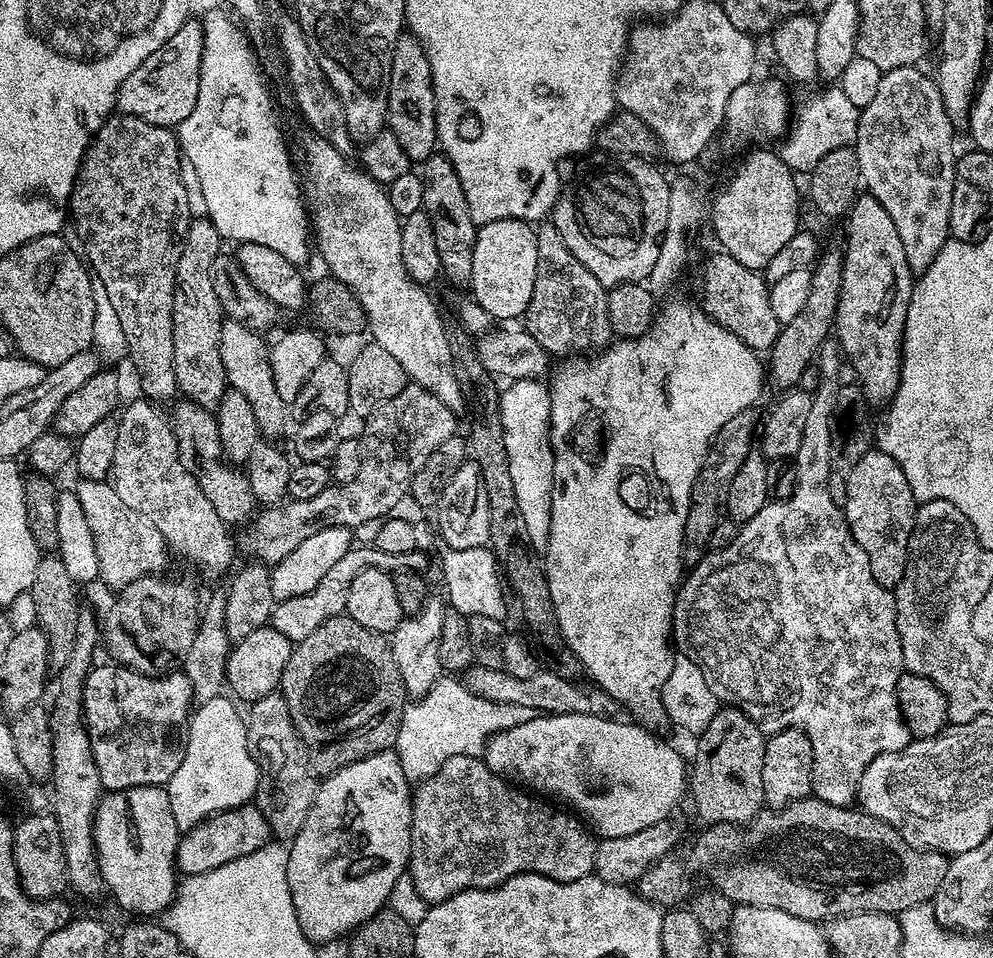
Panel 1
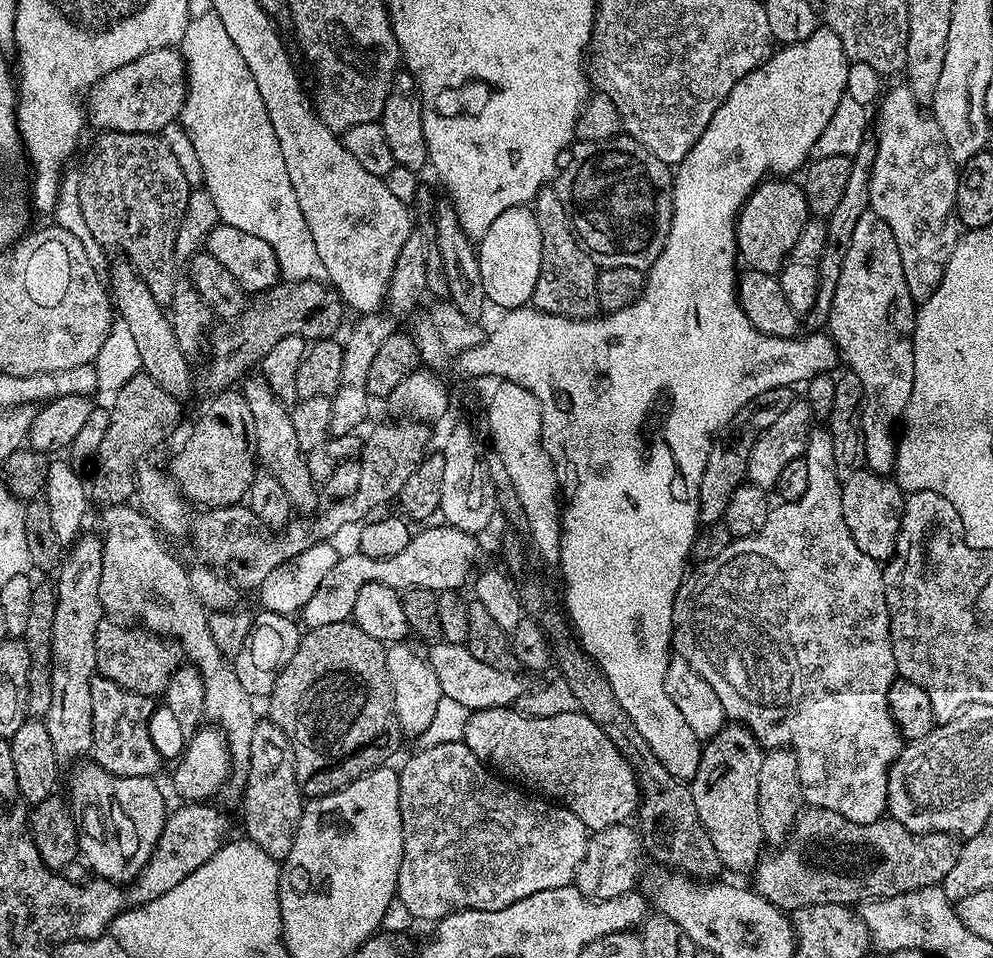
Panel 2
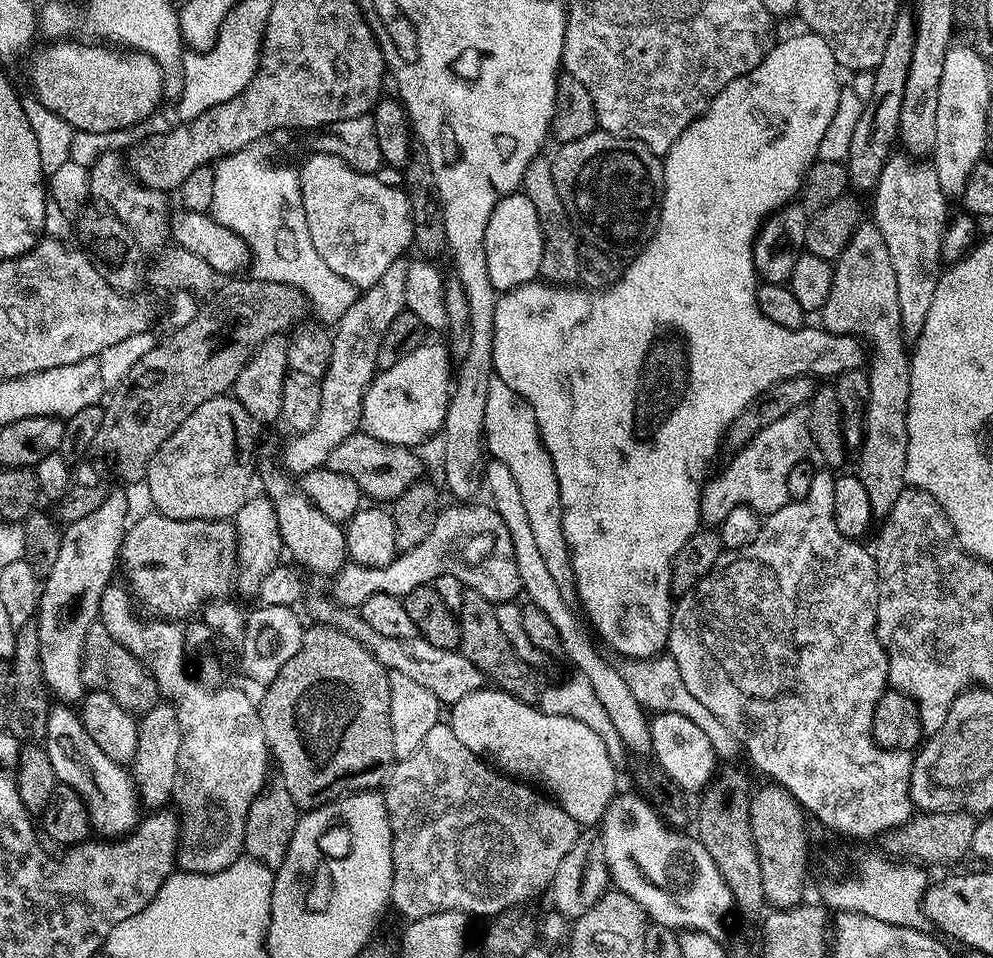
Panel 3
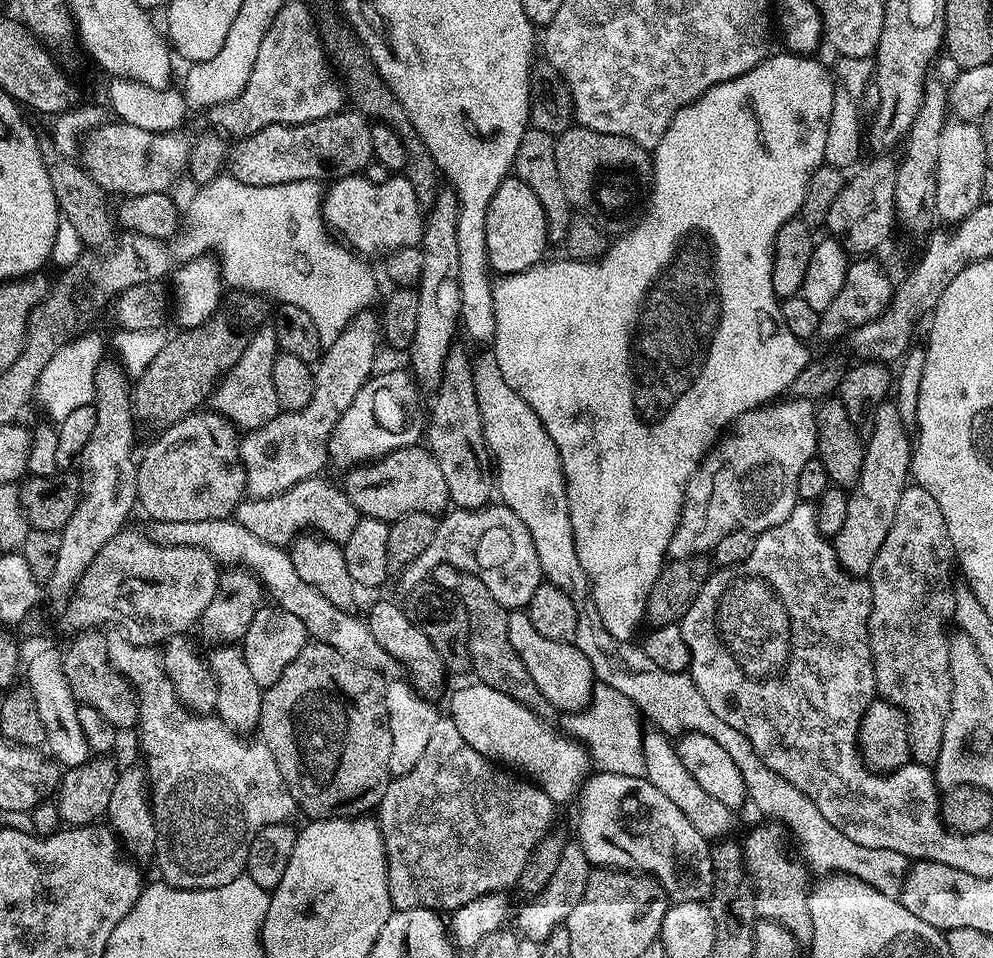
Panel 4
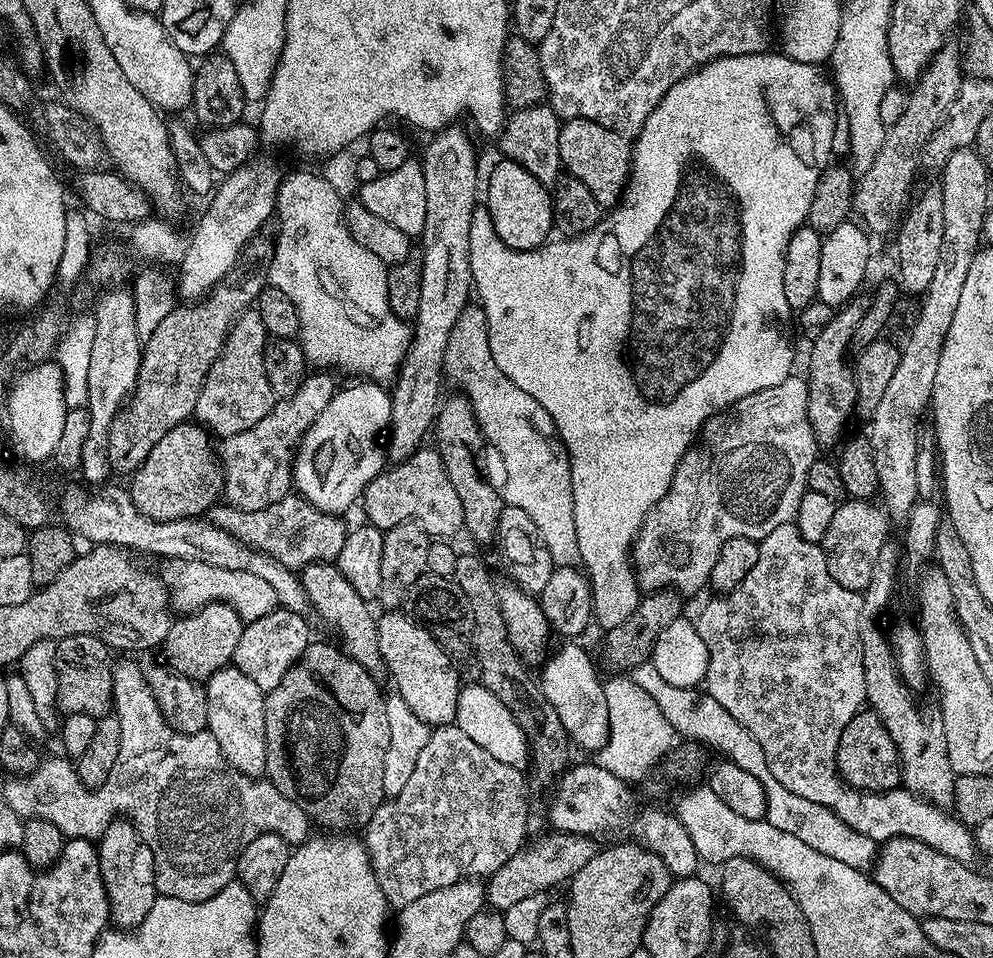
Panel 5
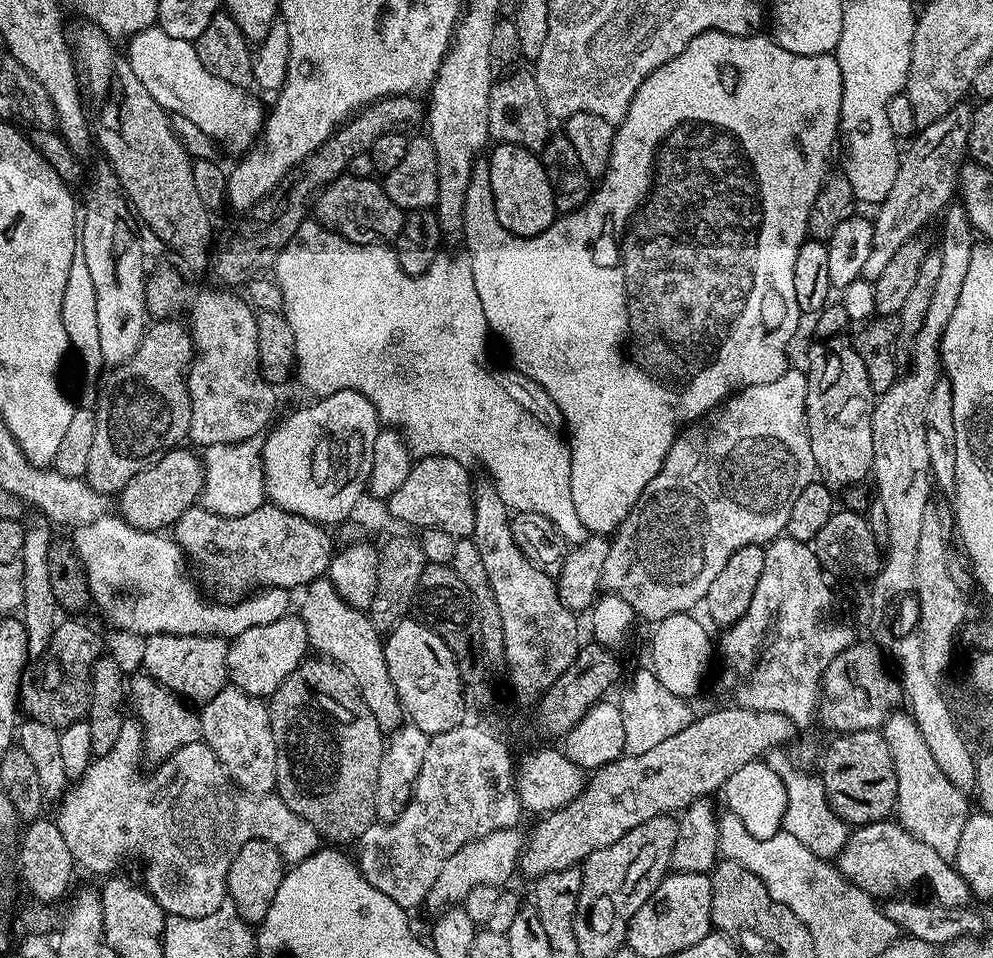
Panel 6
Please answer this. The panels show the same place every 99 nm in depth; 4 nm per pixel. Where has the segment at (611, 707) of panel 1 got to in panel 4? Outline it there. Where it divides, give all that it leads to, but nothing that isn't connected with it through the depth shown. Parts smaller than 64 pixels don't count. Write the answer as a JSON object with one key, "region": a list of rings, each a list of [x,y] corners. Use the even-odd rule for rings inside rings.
{"region":[[[234,518],[206,522],[153,521],[151,526],[150,535],[159,544],[205,548],[216,559],[217,565],[243,566],[255,572],[267,595],[276,596],[275,607],[294,614],[294,618],[302,618],[309,637],[315,643],[334,646],[338,654],[346,654],[350,662],[358,662],[358,666],[366,666],[379,676],[396,678],[401,675],[400,661],[374,638],[374,634],[370,634],[367,619],[363,615],[355,616],[355,611],[334,606],[334,602],[330,602],[326,594],[319,592],[310,582],[304,581],[298,575],[298,570],[294,570],[291,551],[285,550],[281,545],[266,542],[258,538],[258,534],[250,534],[250,530],[246,530],[246,526],[242,526]]]}

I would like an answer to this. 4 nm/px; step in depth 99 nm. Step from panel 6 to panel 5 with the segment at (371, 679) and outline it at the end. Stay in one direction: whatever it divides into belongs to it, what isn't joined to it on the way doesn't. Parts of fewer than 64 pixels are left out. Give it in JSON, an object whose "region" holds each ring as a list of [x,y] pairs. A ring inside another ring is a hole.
{"region":[[[335,563],[311,564],[298,572],[302,586],[312,603],[312,612],[320,615],[334,631],[340,635],[339,643],[354,662],[358,662],[369,672],[373,678],[380,678],[385,675],[386,669],[384,659],[378,650],[378,626],[377,617],[372,616],[369,601],[363,600],[346,582],[342,570],[336,568]]]}

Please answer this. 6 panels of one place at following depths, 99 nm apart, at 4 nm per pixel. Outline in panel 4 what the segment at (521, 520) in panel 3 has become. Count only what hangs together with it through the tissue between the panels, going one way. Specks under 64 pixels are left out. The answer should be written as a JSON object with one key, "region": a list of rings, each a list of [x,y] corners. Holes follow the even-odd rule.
{"region":[[[659,730],[648,731],[643,733],[642,743],[645,758],[644,776],[651,784],[658,786],[658,790],[662,790],[662,794],[666,794],[666,798],[670,798],[670,802],[674,802],[674,806],[682,810],[682,814],[686,814],[687,820],[693,824],[694,830],[698,830],[698,834],[702,834],[709,842],[727,837],[731,833],[728,831],[736,824],[735,818],[732,817],[735,816],[733,809],[722,806],[718,798],[706,794],[706,790],[702,790],[702,786],[698,786],[698,782],[690,778],[690,770],[682,766],[682,758],[678,758],[675,743],[665,733]]]}

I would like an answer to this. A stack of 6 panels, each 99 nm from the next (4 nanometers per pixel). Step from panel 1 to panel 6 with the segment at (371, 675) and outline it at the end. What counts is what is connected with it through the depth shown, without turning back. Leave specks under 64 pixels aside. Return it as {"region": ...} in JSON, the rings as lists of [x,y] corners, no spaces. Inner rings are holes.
{"region":[[[305,658],[296,667],[294,674],[290,674],[290,678],[286,678],[286,682],[282,682],[282,686],[278,686],[276,693],[267,701],[267,706],[270,714],[270,730],[274,734],[274,746],[276,747],[275,795],[284,800],[286,806],[290,806],[290,810],[294,810],[294,814],[306,818],[306,822],[310,822],[310,826],[314,826],[314,830],[318,830],[318,834],[325,841],[336,846],[348,846],[344,844],[350,843],[349,845],[351,845],[353,842],[360,841],[362,834],[366,834],[366,830],[370,830],[370,826],[377,823],[378,820],[375,812],[374,790],[378,779],[378,764],[382,760],[386,745],[386,736],[376,725],[374,714],[370,714],[370,706],[366,706],[360,688],[354,682],[352,675],[341,664],[336,664],[333,660]]]}

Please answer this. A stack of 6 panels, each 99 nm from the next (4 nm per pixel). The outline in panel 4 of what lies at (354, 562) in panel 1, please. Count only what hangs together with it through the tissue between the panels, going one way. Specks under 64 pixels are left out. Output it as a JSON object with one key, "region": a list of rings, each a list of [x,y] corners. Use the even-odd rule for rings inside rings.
{"region":[[[496,503],[487,508],[456,508],[449,511],[443,517],[445,520],[441,519],[436,525],[434,542],[430,542],[422,554],[399,569],[401,593],[414,590],[414,586],[425,583],[438,566],[449,564],[464,574],[478,573],[482,582],[486,582],[486,590],[494,594],[494,602],[504,608],[527,609],[530,598],[534,598],[534,590],[538,590],[544,580],[538,550],[534,550],[534,538],[530,538],[526,522],[522,522],[522,518],[518,518],[518,514],[514,514],[507,504]]]}

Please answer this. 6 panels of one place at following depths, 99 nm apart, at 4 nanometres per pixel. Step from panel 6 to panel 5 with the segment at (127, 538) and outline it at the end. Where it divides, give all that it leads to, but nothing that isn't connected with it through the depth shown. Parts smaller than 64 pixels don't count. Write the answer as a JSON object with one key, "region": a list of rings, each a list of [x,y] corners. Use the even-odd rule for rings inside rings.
{"region":[[[165,559],[164,569],[158,575],[168,587],[170,604],[177,613],[197,612],[207,604],[228,604],[244,621],[266,618],[278,606],[278,594],[270,582],[246,574],[246,570],[222,570],[222,566],[210,566],[201,560]]]}

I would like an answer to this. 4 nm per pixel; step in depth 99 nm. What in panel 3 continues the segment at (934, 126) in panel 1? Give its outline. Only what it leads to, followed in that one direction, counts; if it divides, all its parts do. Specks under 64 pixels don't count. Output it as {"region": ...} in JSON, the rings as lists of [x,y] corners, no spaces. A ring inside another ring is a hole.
{"region":[[[903,155],[890,156],[877,173],[872,218],[892,259],[904,338],[908,342],[914,342],[921,336],[926,324],[937,282],[942,274],[940,264],[943,265],[944,262],[944,234],[950,215],[948,216],[948,197],[942,190],[931,163]]]}

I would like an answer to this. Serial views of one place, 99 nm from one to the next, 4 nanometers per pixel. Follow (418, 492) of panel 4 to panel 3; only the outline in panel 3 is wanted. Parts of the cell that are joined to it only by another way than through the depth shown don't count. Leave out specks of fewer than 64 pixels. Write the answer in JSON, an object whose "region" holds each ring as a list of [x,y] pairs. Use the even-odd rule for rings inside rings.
{"region":[[[358,430],[350,438],[338,442],[328,459],[327,468],[358,482],[361,493],[372,502],[395,502],[412,484],[421,479],[424,464],[411,447],[387,444],[366,431]]]}

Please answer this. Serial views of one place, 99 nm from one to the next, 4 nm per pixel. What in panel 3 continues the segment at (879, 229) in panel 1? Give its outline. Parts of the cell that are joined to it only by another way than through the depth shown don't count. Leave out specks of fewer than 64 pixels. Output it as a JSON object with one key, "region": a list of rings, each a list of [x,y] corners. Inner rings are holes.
{"region":[[[864,222],[856,228],[847,244],[846,250],[833,265],[830,295],[820,311],[821,327],[834,336],[859,335],[864,336],[874,324],[874,337],[868,341],[870,355],[868,358],[868,381],[870,382],[870,398],[865,408],[865,425],[862,429],[860,456],[856,475],[866,487],[866,494],[870,497],[870,504],[875,515],[887,517],[898,494],[901,493],[907,480],[906,449],[909,446],[908,410],[910,398],[910,368],[911,357],[908,342],[904,338],[900,318],[900,304],[898,302],[898,287],[892,259],[888,255],[888,248],[881,232],[875,223]]]}

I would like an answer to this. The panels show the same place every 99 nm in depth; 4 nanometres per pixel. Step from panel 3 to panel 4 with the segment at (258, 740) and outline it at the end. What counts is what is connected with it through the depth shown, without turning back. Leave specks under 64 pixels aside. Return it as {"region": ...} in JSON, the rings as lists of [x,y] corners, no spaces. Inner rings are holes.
{"region":[[[119,630],[109,631],[106,639],[110,662],[128,677],[140,701],[138,733],[140,748],[148,759],[147,783],[157,828],[154,860],[160,863],[159,879],[171,888],[226,886],[226,882],[238,878],[247,869],[254,834],[271,824],[289,823],[293,819],[291,816],[297,815],[296,803],[278,770],[278,762],[274,762],[274,754],[270,754],[267,744],[251,744],[241,733],[227,728],[219,716],[188,711],[169,682],[160,652],[155,647],[130,642]]]}

